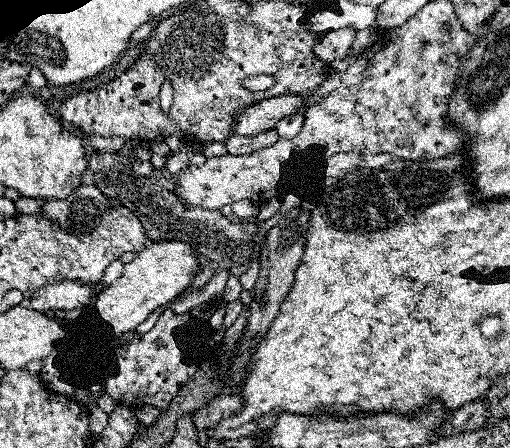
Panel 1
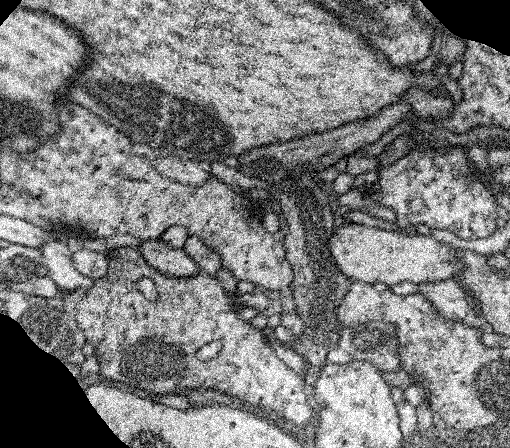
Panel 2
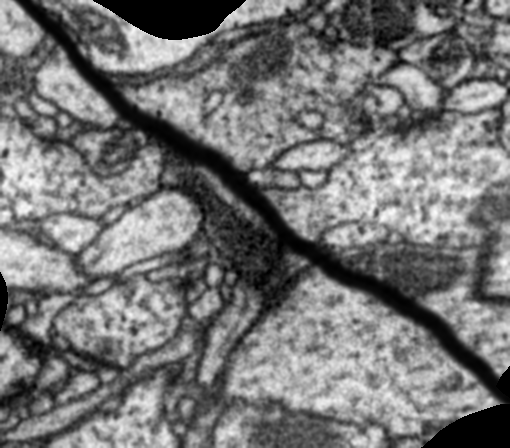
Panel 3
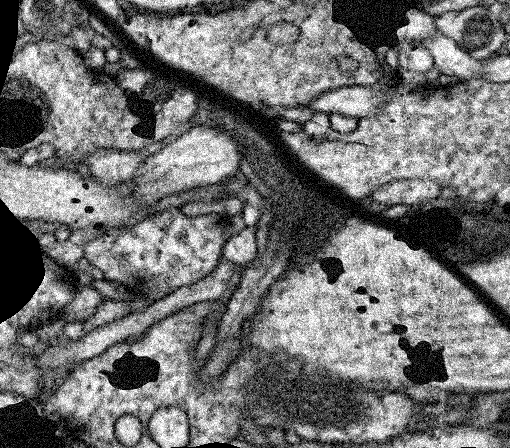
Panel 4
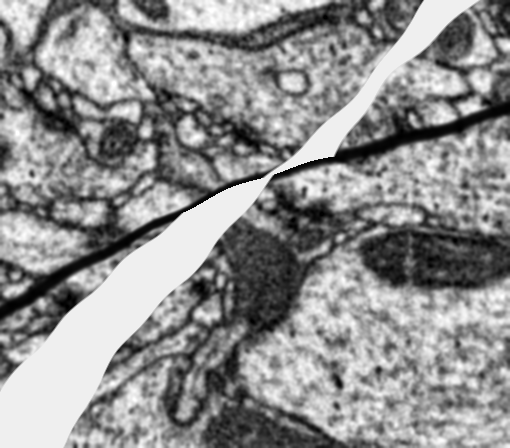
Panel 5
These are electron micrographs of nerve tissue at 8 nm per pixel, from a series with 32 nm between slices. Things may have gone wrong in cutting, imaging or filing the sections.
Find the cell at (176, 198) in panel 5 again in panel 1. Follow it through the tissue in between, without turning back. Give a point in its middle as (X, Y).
(165, 271)

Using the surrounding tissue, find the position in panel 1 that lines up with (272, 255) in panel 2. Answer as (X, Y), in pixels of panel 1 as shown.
(212, 194)

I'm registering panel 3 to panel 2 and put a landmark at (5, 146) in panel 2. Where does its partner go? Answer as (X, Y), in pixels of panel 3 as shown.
(508, 179)

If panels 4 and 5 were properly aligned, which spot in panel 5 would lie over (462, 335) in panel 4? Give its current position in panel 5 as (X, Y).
(438, 399)

